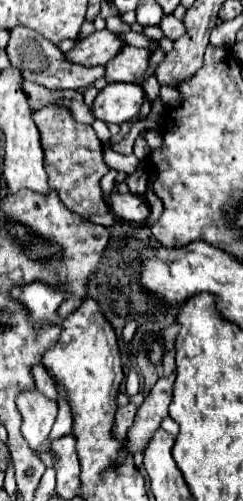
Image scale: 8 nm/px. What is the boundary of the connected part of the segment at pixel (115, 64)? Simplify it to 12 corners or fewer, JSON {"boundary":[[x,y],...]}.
{"boundary":[[121,48],[105,64],[107,82],[135,82],[149,68],[147,48]]}

